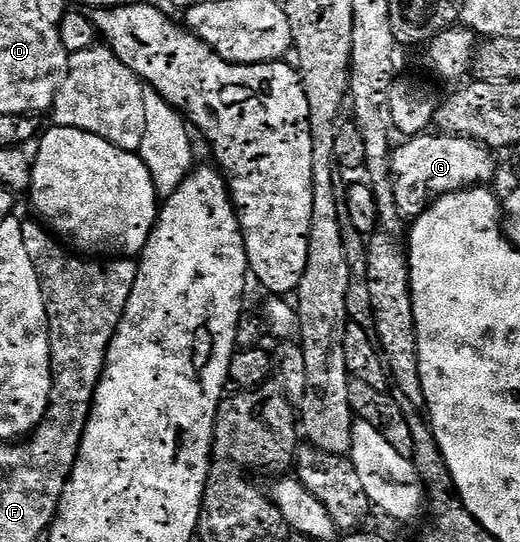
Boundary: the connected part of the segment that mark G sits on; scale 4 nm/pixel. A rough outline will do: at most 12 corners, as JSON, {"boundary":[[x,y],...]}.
{"boundary":[[421,134],[390,157],[396,204],[417,218],[440,196],[486,186],[495,153]]}

